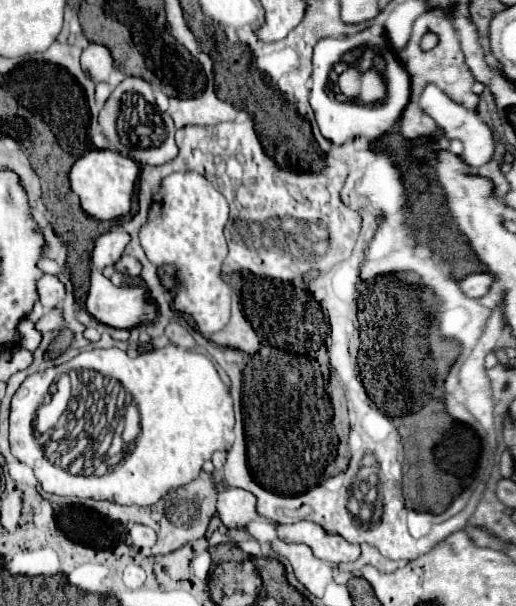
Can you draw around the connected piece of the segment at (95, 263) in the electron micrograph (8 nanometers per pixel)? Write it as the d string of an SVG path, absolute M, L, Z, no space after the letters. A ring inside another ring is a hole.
M110 231L100 235L92 251L92 267L104 269L106 265L114 265L120 259L128 241L130 241L130 235L126 235L124 231Z

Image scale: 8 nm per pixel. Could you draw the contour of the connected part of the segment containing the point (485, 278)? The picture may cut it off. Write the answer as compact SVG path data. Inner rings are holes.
M472 273L460 281L460 289L466 297L482 297L488 293L492 281L490 273Z

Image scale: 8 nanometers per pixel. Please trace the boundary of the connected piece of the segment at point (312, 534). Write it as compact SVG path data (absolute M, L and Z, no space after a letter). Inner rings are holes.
M298 521L292 525L280 525L278 537L288 543L306 543L314 555L330 563L356 561L360 557L360 545L352 545L338 535L328 535L322 527L310 521Z

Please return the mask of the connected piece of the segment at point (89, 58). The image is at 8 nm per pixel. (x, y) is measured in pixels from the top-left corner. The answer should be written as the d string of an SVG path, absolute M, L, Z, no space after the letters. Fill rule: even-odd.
M90 43L84 53L82 53L82 71L94 81L94 83L100 83L100 81L108 81L110 73L114 71L114 59L110 55L110 51L104 47L104 45L96 45L96 43Z

